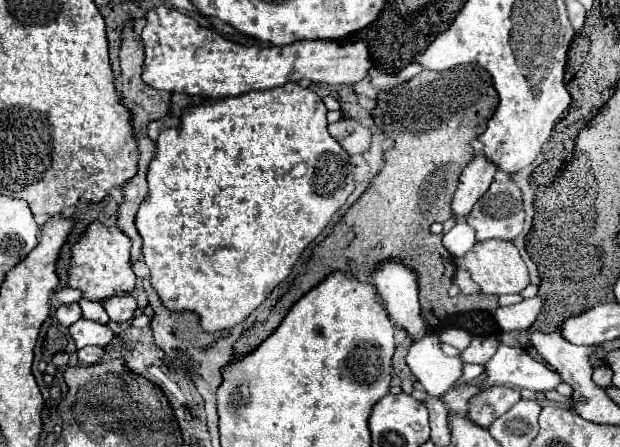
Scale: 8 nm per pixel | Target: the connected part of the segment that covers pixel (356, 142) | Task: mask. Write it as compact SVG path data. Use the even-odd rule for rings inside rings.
M340 119L332 125L328 125L328 133L342 145L342 149L348 155L364 153L370 145L370 139L372 139L370 129L364 127L356 119Z

